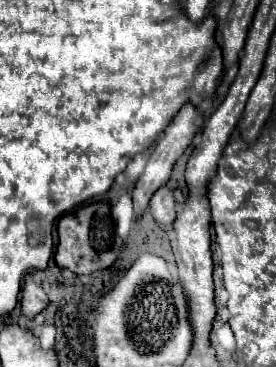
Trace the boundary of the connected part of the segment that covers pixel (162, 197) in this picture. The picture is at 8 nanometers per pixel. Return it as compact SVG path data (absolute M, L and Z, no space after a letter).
M162 186L154 192L152 200L150 200L150 212L154 216L154 220L162 226L170 226L176 218L176 200L174 200L174 192L168 186Z

